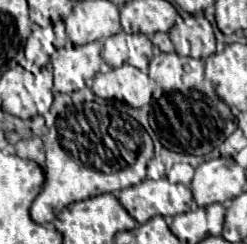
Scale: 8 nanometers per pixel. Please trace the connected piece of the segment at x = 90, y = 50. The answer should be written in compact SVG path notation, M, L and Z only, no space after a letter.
M66 43L62 49L58 49L50 57L54 67L54 89L58 93L72 93L80 89L88 79L94 79L102 63L100 51L100 43L88 43L82 47Z

